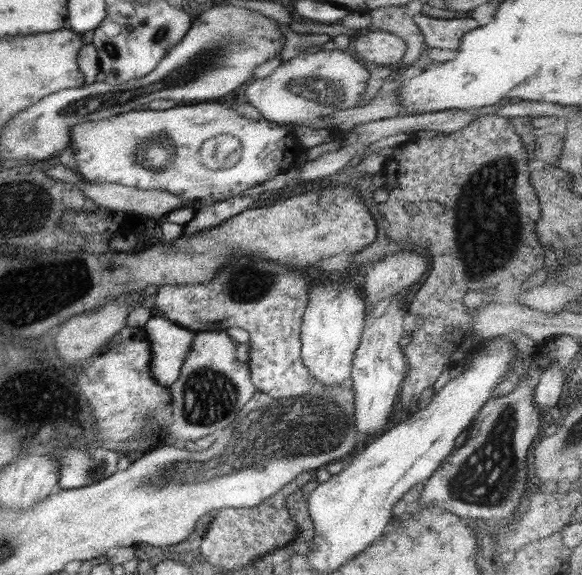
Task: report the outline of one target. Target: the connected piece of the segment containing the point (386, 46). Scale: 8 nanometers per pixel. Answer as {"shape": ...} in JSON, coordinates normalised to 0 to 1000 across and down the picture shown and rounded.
{"shape":[[[653,52],[612,64],[605,77],[624,104],[653,115],[686,115],[699,87],[689,64]]]}

